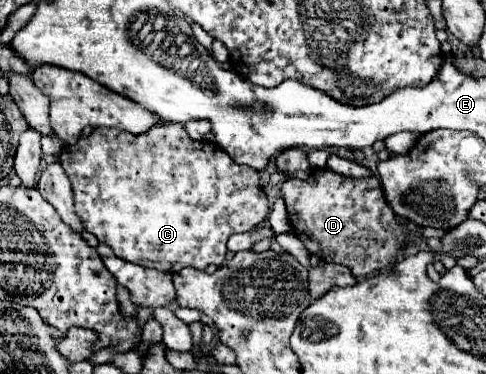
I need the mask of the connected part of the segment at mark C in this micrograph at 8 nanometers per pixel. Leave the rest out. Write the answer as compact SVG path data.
M169 123L169 125L159 125L155 129L149 129L147 133L141 135L131 135L131 133L123 133L117 129L107 129L107 127L97 127L93 129L93 133L89 137L81 137L79 143L69 145L61 151L59 161L67 173L67 177L71 179L71 187L73 187L73 201L75 201L75 213L81 219L83 227L93 233L99 243L105 243L113 249L113 253L119 259L137 263L141 267L149 267L149 269L157 269L157 271L165 271L165 273L179 273L185 267L193 267L193 269L205 269L207 265L215 263L221 265L225 261L227 255L227 239L233 233L247 233L253 227L257 227L261 221L265 221L267 213L269 213L269 201L265 191L261 189L261 181L259 181L259 173L247 165L235 165L235 161L231 161L231 157L227 157L227 153L223 153L223 149L215 147L213 143L201 143L201 141L191 141L185 127L181 123Z

